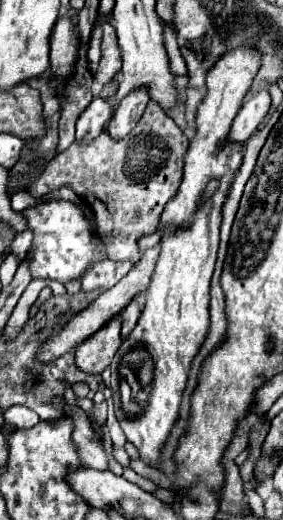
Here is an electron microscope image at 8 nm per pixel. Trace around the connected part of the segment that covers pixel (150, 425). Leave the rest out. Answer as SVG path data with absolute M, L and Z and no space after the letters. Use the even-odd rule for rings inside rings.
M254 42L242 44L222 54L206 72L206 96L198 104L196 136L190 140L184 158L184 178L176 196L166 204L160 216L160 256L148 290L144 292L144 310L110 364L110 388L114 392L118 422L128 440L138 448L142 460L152 466L156 466L158 450L178 418L190 362L208 332L210 278L220 240L222 208L244 160L244 144L230 140L230 130L260 70L260 58L262 54L256 50ZM210 180L218 180L218 188L206 198L204 192Z

